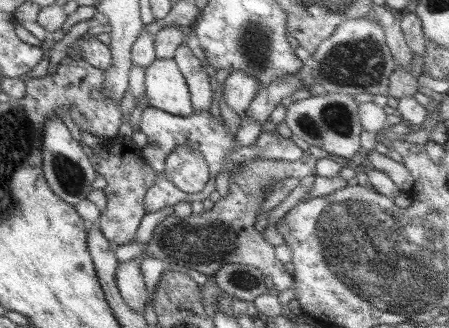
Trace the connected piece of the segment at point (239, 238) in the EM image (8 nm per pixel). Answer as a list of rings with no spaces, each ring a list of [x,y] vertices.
[[[306,151],[302,157],[294,163],[282,163],[282,161],[248,161],[238,171],[230,175],[230,189],[228,195],[212,205],[210,211],[204,211],[200,215],[190,215],[186,219],[178,219],[174,215],[168,215],[164,221],[160,221],[152,233],[152,239],[146,243],[146,257],[162,259],[166,265],[176,263],[178,267],[194,269],[204,275],[216,273],[224,265],[236,265],[242,263],[244,267],[254,267],[262,275],[268,275],[272,279],[274,291],[282,293],[288,291],[294,279],[290,273],[282,269],[282,263],[274,259],[274,247],[266,245],[262,241],[262,235],[254,231],[254,221],[258,207],[266,195],[262,189],[270,183],[282,183],[284,179],[304,179],[304,175],[316,175],[316,159]]]

